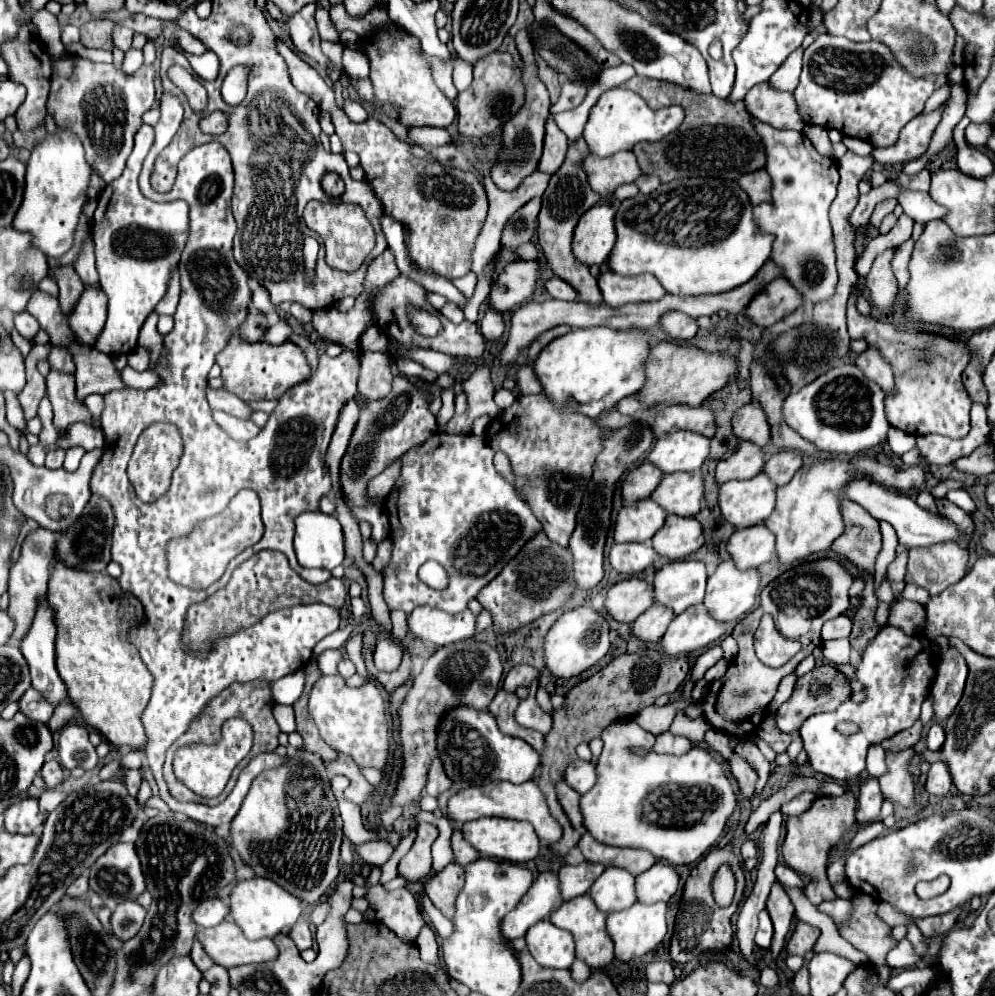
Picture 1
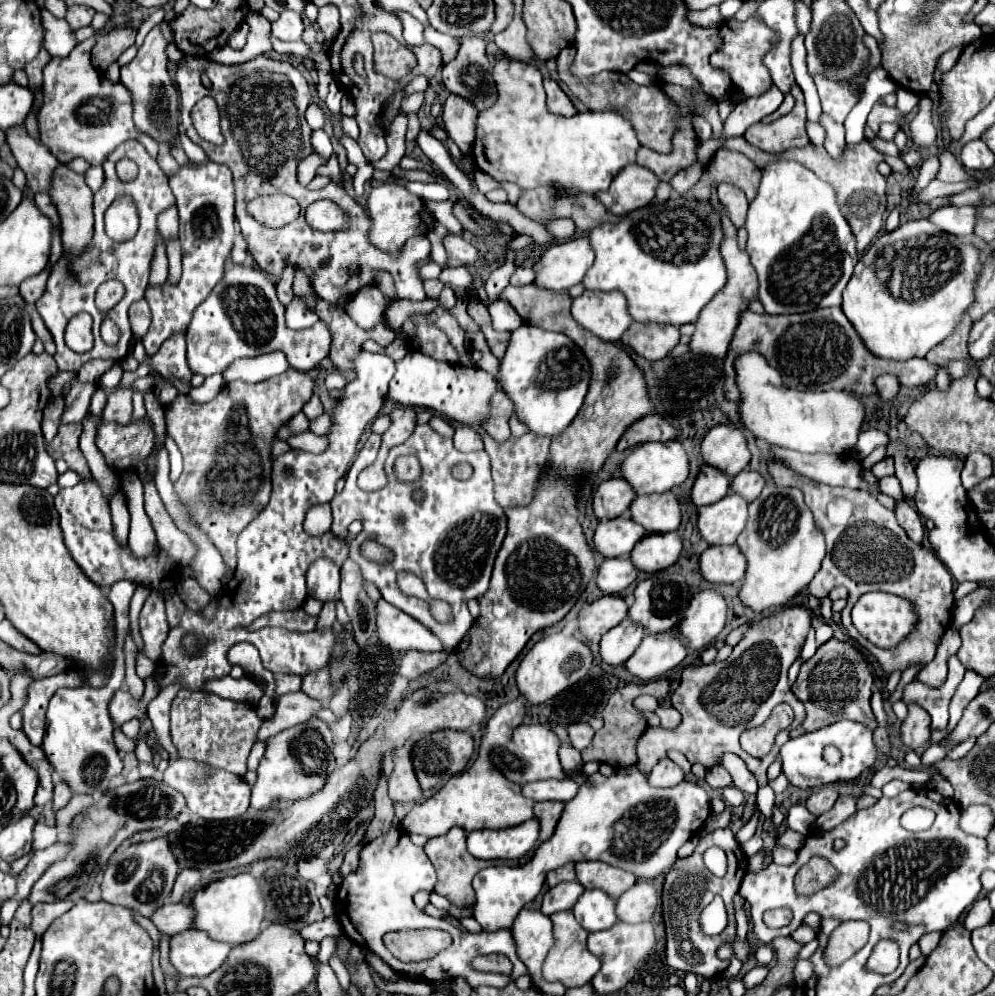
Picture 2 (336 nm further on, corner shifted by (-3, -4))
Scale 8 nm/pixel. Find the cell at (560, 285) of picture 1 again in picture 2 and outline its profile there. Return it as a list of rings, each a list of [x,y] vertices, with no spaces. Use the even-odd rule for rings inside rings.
[[[517,267],[517,271],[511,275],[511,285],[515,285],[515,287],[523,287],[523,285],[529,285],[529,283],[533,283],[533,279],[535,279],[535,273],[533,273],[533,269]]]

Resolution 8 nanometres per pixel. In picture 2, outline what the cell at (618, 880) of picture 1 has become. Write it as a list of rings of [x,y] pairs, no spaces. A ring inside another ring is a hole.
[[[599,889],[585,891],[575,903],[575,919],[589,931],[603,931],[617,923],[615,915],[615,899],[607,897],[607,893]]]

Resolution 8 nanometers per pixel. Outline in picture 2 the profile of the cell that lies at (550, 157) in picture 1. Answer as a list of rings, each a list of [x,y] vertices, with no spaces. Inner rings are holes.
[[[545,77],[543,85],[545,85],[545,93],[547,93],[547,109],[551,113],[563,115],[563,117],[571,117],[571,115],[577,113],[571,99],[569,99],[569,95],[561,89],[561,85],[555,79]]]

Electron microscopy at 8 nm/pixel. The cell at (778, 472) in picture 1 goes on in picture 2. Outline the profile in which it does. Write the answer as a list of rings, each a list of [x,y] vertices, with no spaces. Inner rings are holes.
[[[741,471],[731,479],[729,491],[741,495],[745,501],[755,501],[755,497],[759,497],[763,487],[765,487],[765,479],[757,471]]]

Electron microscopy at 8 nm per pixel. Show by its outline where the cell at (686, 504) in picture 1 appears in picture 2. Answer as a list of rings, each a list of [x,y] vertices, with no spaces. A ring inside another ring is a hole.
[[[671,491],[661,495],[655,493],[655,495],[635,497],[629,511],[631,511],[631,519],[643,525],[649,533],[675,531],[681,523],[679,501]]]

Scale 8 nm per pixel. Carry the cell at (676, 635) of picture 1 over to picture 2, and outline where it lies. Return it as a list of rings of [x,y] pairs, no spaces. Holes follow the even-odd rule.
[[[667,631],[643,637],[639,649],[635,649],[635,653],[623,665],[631,675],[643,681],[651,681],[677,667],[685,655],[685,645],[675,633]]]

